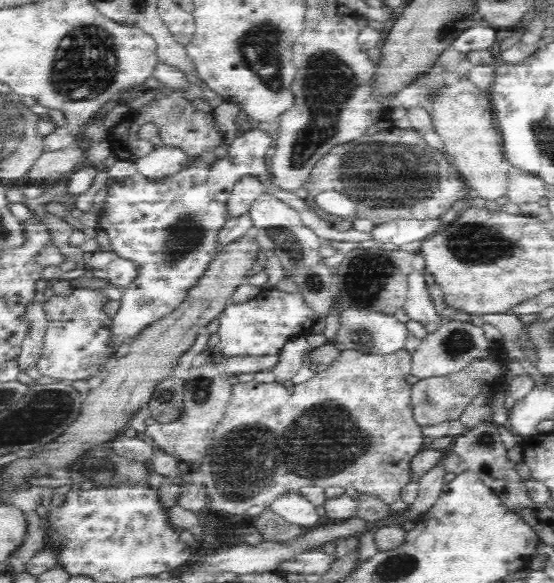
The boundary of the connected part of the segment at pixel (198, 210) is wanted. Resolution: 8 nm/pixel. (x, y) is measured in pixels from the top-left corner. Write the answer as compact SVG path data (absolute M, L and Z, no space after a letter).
M251 127L249 130L240 132L235 141L230 144L227 155L219 158L215 166L203 166L202 160L197 160L189 166L183 168L181 174L175 174L167 180L161 182L147 182L141 174L133 174L129 180L115 182L108 190L108 198L105 204L105 211L99 216L99 229L107 233L110 241L111 251L115 252L117 257L133 260L139 268L139 273L134 284L129 285L123 290L121 305L113 318L111 318L111 338L107 347L111 354L118 357L118 353L127 347L147 326L152 322L159 320L165 314L175 310L176 306L183 300L187 290L195 285L195 282L202 278L203 272L207 270L211 262L215 260L219 251L222 249L217 245L217 234L223 228L227 219L227 200L233 192L233 187L243 178L243 176L254 176L266 188L272 190L273 196L277 200L289 205L293 210L299 212L301 222L305 227L313 230L313 233L320 239L326 239L330 242L375 242L371 233L355 232L337 232L333 226L317 218L317 214L294 193L276 190L270 184L270 174L268 171L269 160L265 158L265 153L271 146L271 137L261 130L261 128Z

